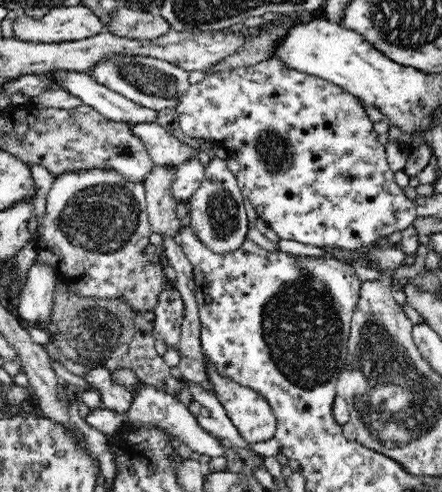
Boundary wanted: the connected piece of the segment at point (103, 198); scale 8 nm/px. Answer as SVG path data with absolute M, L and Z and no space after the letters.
M89 168L55 177L46 196L45 215L35 239L36 262L46 264L57 282L64 284L68 292L77 292L87 298L119 298L137 313L153 310L159 294L165 288L173 288L173 282L163 274L161 264L151 262L145 254L145 248L149 246L149 238L145 236L152 233L146 200L143 183L129 183L118 172L111 170Z

